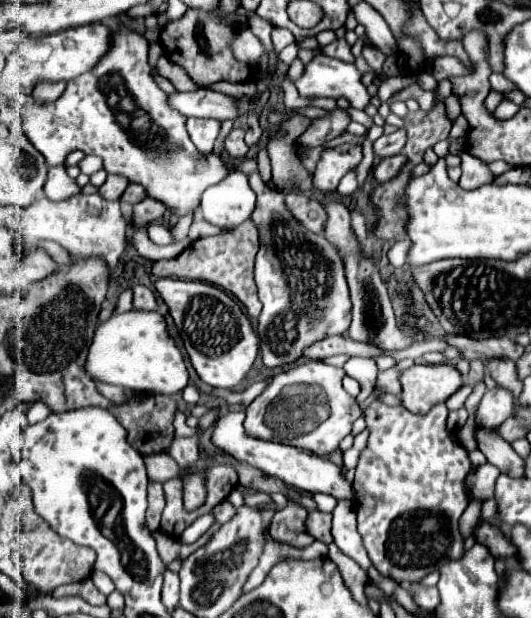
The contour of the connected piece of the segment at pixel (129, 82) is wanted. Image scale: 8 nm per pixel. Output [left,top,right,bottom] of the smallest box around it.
[19,27,229,217]

